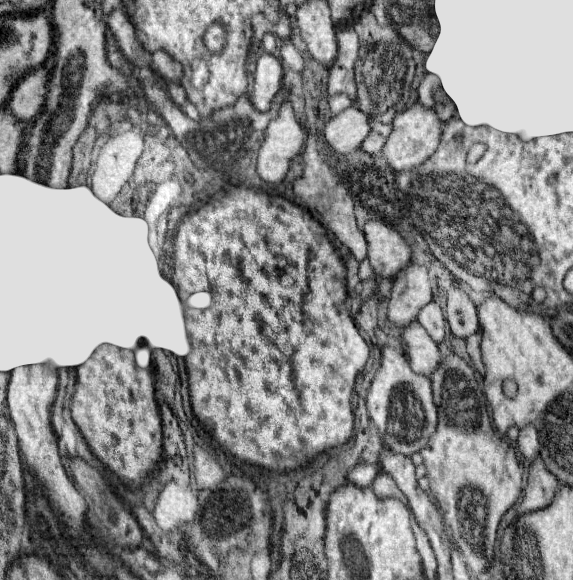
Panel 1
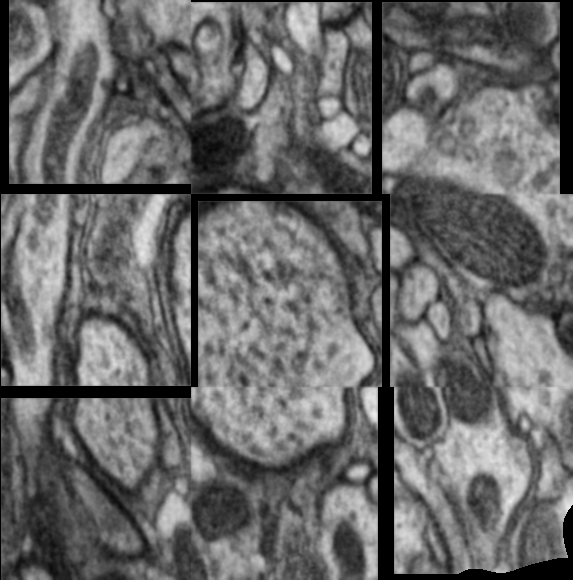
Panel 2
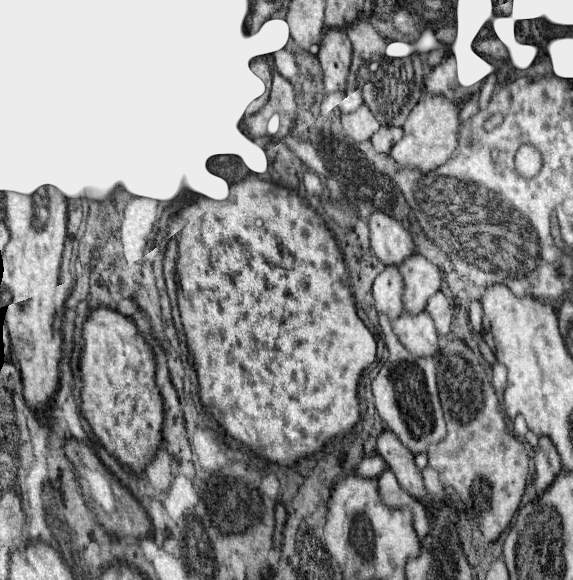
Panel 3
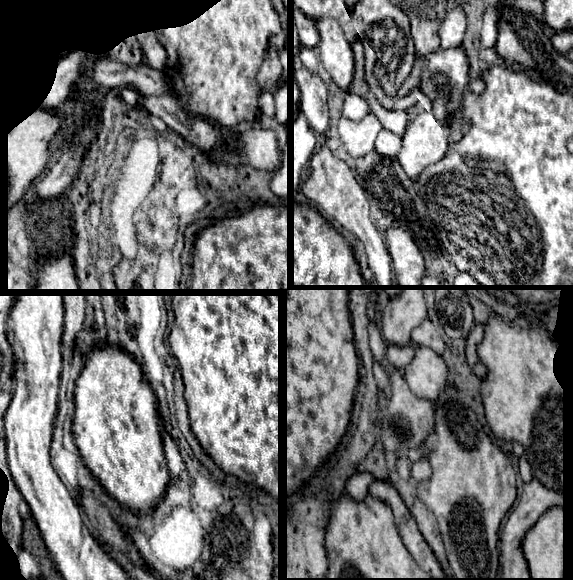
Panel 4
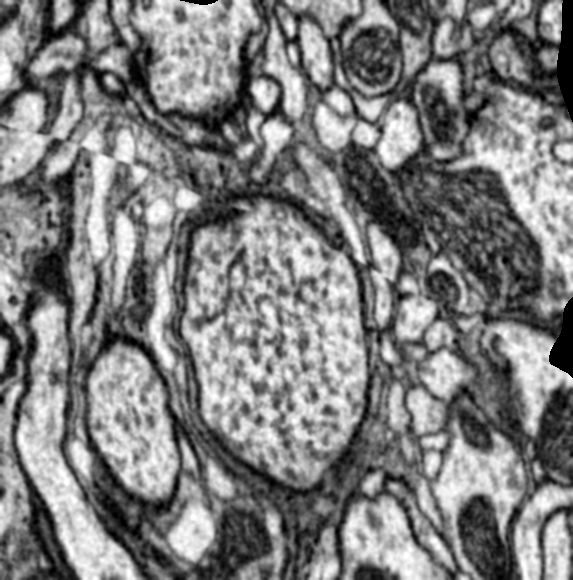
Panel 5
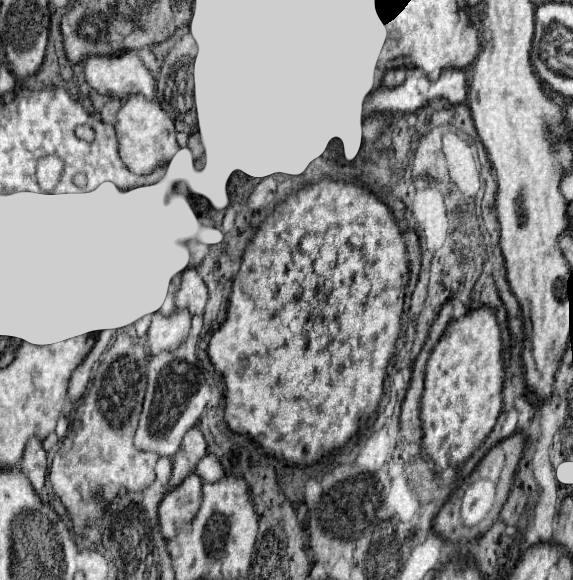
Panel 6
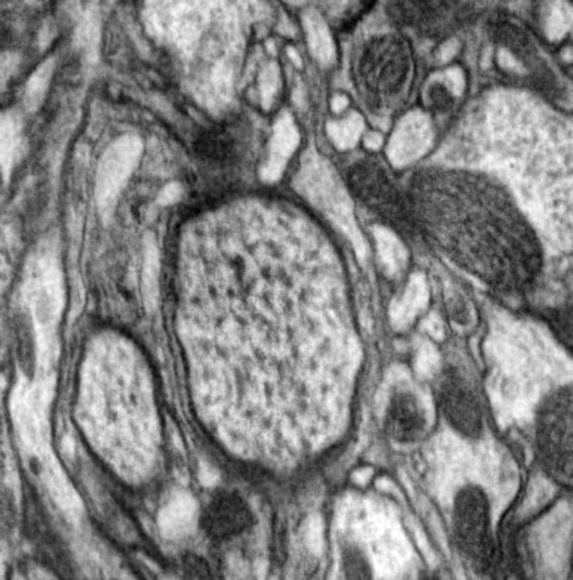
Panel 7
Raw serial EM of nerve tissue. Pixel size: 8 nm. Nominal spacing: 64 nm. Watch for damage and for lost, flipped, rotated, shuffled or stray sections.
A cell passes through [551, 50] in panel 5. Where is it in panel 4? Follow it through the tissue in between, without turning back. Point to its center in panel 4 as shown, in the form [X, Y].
[563, 42]

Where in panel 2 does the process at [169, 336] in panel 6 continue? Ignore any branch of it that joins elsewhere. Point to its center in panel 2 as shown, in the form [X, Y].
[421, 345]

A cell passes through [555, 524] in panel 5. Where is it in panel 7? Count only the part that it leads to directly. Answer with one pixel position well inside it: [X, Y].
[546, 547]

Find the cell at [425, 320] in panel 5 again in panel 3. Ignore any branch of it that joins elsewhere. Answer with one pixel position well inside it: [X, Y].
[422, 279]

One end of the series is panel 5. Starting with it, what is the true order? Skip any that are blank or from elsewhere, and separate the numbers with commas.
5, 4, 7, 1, 2, 3, 6

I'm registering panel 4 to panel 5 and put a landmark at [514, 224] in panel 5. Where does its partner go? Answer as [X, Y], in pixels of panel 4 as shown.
[522, 212]

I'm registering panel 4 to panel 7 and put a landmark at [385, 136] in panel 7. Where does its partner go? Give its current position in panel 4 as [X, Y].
[399, 140]

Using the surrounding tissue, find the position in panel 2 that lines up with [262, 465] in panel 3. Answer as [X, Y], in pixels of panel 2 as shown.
[249, 469]

